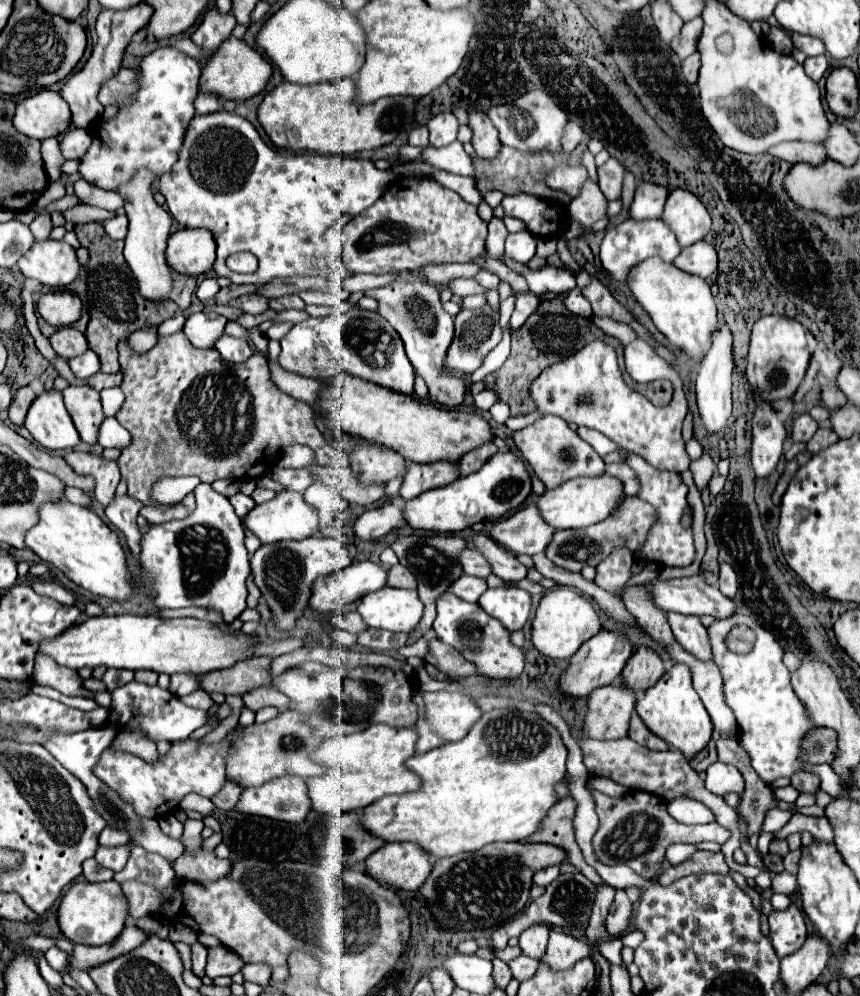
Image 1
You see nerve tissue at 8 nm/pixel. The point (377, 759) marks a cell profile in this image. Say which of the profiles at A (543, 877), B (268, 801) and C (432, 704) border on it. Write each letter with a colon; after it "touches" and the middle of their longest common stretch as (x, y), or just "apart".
A: apart
B: touches (307, 791)
C: touches (416, 740)

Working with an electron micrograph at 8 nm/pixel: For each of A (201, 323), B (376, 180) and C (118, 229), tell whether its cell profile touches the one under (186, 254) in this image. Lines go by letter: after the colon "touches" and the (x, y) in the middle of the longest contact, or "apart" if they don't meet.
A: apart
B: touches (213, 238)
C: apart

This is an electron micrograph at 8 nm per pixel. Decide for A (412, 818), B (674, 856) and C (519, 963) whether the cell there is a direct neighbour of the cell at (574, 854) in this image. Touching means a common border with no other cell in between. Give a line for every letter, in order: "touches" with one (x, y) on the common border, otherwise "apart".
A: touches (540, 822)
B: apart
C: apart

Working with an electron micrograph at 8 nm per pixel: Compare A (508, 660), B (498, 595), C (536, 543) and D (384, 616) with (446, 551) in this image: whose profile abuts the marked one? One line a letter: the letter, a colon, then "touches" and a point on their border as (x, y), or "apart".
A: touches (435, 610)
B: apart
C: apart
D: touches (423, 610)

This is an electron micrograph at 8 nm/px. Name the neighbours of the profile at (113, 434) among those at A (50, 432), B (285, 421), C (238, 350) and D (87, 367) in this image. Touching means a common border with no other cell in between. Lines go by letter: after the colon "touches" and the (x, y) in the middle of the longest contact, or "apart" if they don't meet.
A: apart
B: touches (124, 429)
C: apart
D: apart

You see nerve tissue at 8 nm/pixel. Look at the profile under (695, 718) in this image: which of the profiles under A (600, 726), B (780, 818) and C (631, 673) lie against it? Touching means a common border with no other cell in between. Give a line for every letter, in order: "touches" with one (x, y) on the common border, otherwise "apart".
A: touches (635, 702)
B: apart
C: touches (654, 684)

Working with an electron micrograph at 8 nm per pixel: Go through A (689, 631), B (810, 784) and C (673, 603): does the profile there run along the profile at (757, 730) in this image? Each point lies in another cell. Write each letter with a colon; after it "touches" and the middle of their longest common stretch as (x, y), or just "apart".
A: touches (709, 643)
B: touches (810, 771)
C: touches (728, 618)

